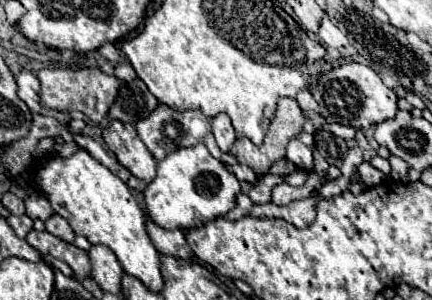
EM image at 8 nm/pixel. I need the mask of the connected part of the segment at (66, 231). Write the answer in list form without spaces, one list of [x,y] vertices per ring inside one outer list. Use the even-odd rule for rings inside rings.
[[[51,215],[51,217],[45,221],[45,227],[47,227],[47,231],[49,231],[51,235],[55,235],[55,237],[67,241],[67,243],[73,243],[73,239],[75,239],[75,233],[73,233],[71,225],[69,225],[61,215]]]

